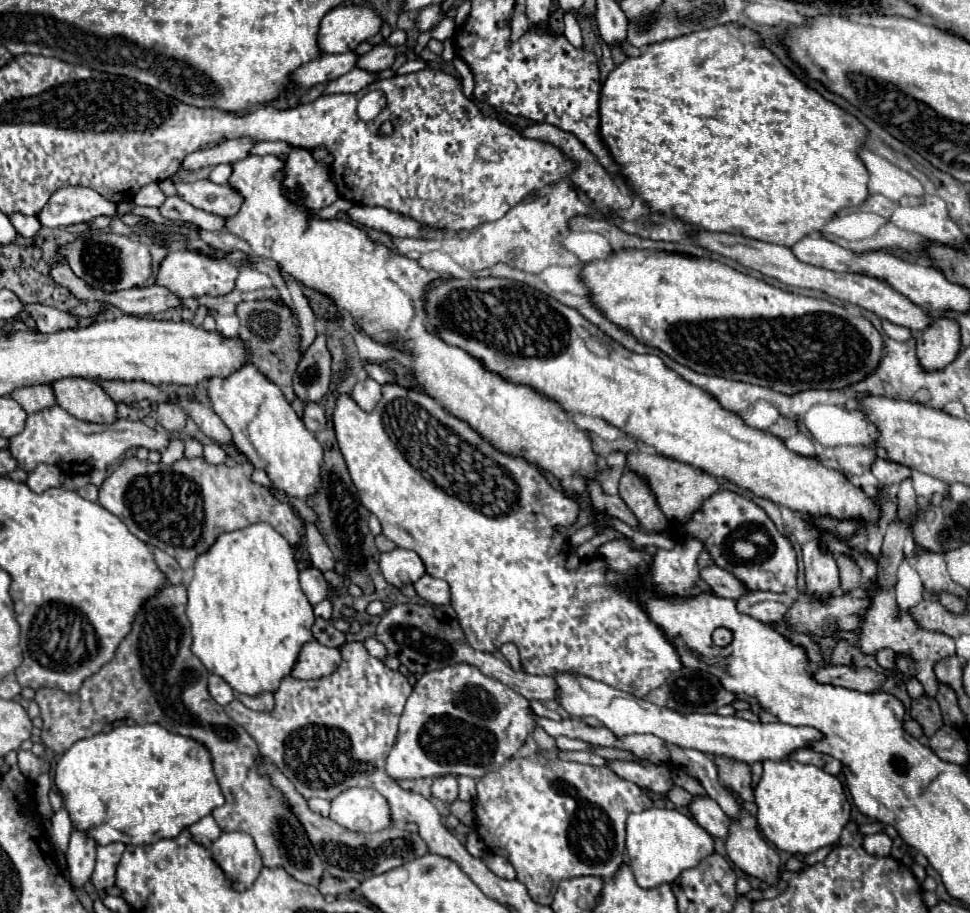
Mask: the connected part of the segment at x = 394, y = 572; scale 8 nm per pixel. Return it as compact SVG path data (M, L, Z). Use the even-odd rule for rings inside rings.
M395 547L393 551L381 553L379 565L383 569L385 579L395 587L411 585L419 577L425 575L423 561L419 559L419 555L415 551L407 551L407 549L399 549L399 547Z

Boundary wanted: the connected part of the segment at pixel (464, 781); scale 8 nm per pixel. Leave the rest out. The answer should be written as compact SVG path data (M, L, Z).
M459 777L459 799L471 803L475 799L475 781L471 777Z

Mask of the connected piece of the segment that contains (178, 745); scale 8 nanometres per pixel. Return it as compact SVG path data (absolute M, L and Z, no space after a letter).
M159 723L121 725L111 733L99 733L77 741L59 759L55 767L55 785L65 799L65 809L71 815L73 827L83 829L99 845L115 841L143 845L155 843L157 839L171 839L177 837L183 827L193 825L225 803L207 747L195 739L167 731Z

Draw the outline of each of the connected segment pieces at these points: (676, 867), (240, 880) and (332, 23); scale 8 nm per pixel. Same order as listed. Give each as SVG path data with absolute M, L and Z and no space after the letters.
M651 807L639 813L631 813L627 819L627 853L629 853L629 863L635 873L637 883L643 889L651 889L655 885L663 883L673 883L685 869L691 869L699 865L701 859L709 857L715 851L715 839L701 827L697 825L689 815L683 815L675 807Z
M221 833L221 837L213 841L211 851L239 891L251 887L263 869L261 853L249 833Z
M339 5L323 17L317 45L323 53L347 53L347 49L355 49L359 43L379 33L379 27L381 17L373 9Z

